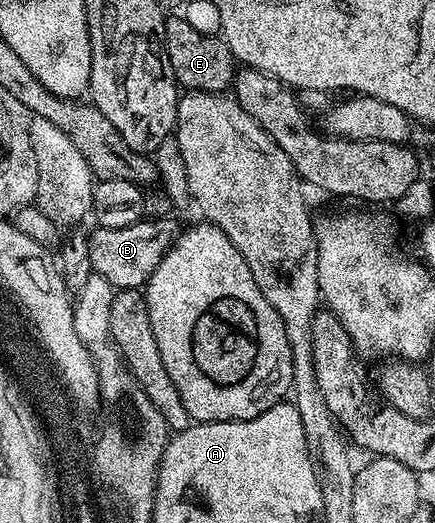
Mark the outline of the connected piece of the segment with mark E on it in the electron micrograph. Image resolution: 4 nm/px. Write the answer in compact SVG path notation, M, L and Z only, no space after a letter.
M166 16L163 21L163 52L169 56L171 76L177 80L182 90L195 93L225 93L233 84L235 76L235 58L229 50L229 44L220 36L208 37L200 33L185 17Z

